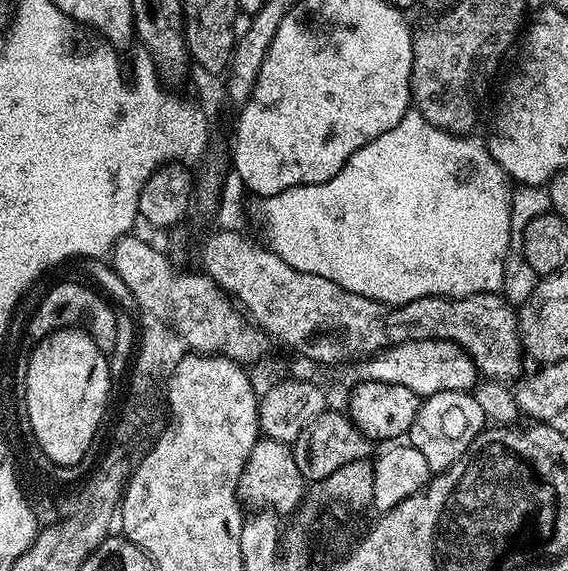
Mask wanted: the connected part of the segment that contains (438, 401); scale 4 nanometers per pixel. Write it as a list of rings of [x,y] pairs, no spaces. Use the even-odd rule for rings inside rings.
[[[446,390],[430,394],[420,403],[418,414],[410,426],[407,442],[424,456],[428,471],[436,474],[448,470],[464,454],[486,424],[487,417],[484,409],[472,393]]]

